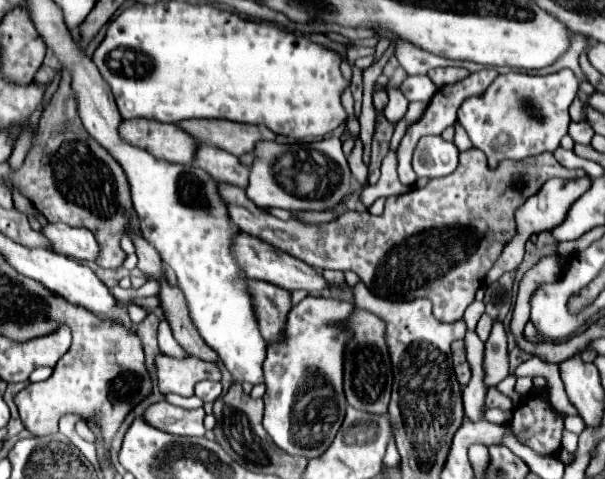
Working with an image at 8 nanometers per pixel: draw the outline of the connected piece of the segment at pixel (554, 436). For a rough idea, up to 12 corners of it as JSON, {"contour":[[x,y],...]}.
{"contour":[[539,396],[513,412],[515,432],[539,454],[561,446],[563,416]]}

